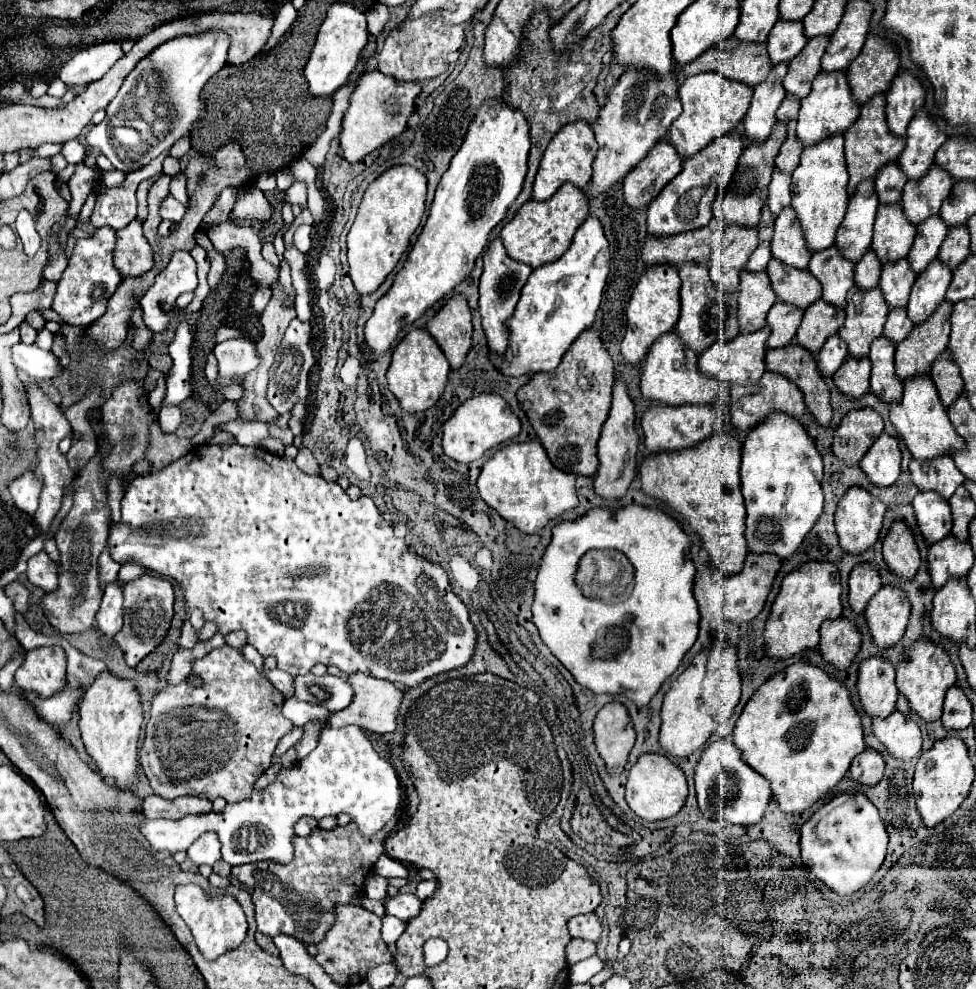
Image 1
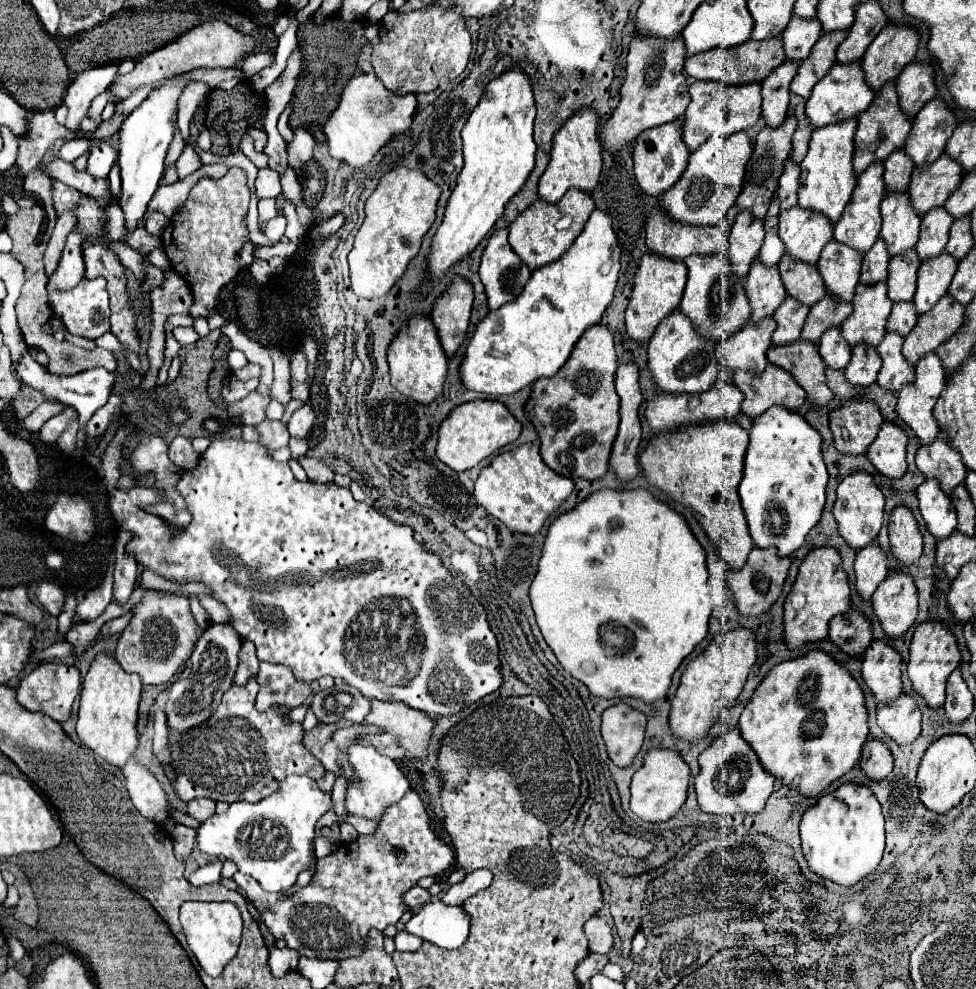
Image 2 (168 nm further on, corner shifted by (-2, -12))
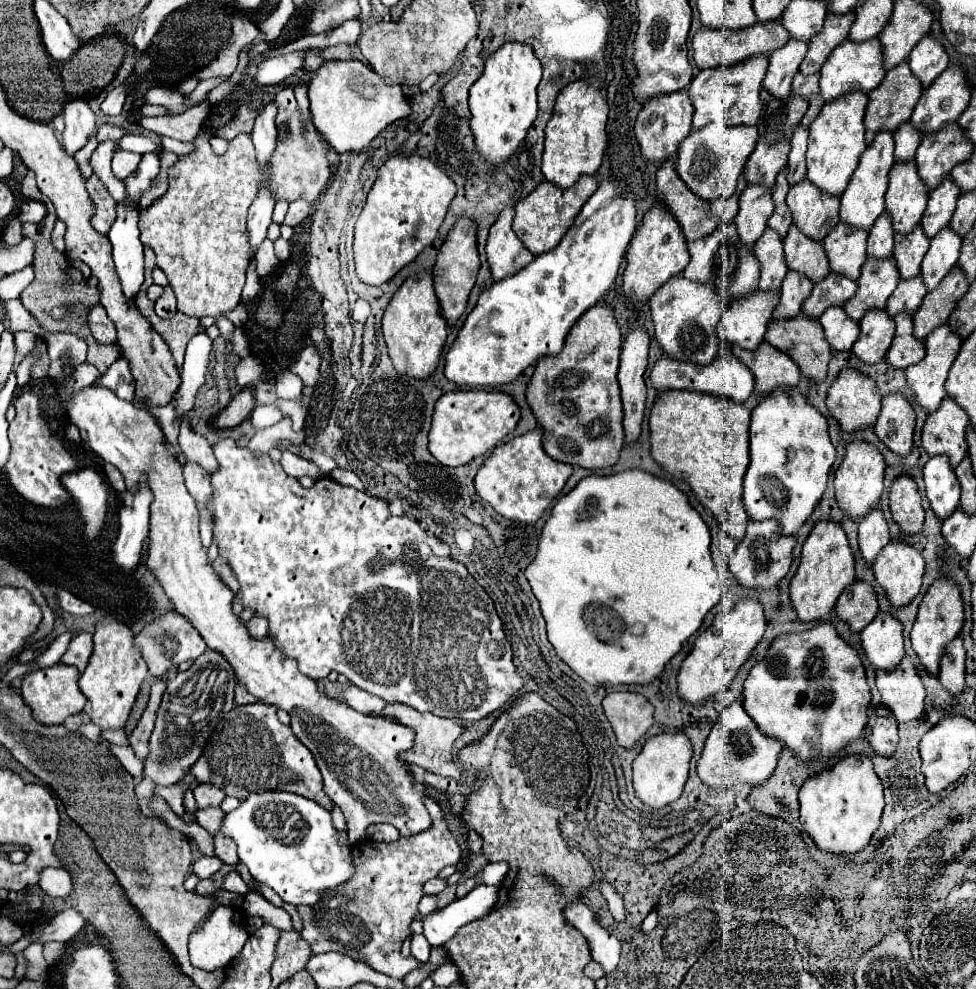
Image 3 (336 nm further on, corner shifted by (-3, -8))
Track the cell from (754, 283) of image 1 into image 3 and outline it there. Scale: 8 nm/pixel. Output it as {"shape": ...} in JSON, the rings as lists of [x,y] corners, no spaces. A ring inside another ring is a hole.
{"shape":[[[764,230],[760,240],[754,244],[754,254],[760,260],[760,290],[778,290],[788,266],[784,260],[782,238],[776,234],[776,230]]]}

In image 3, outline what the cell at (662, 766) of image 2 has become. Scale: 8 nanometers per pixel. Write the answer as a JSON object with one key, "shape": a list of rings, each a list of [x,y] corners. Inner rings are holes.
{"shape":[[[662,732],[646,740],[642,746],[642,752],[634,760],[634,790],[636,796],[652,806],[652,808],[664,808],[670,802],[674,802],[688,780],[688,768],[690,768],[690,758],[692,758],[692,744],[690,738],[676,732]]]}

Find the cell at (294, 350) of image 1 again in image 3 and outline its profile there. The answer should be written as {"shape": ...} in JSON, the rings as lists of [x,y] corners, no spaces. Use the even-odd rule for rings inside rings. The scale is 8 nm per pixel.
{"shape":[[[264,404],[256,406],[252,411],[252,418],[250,418],[252,424],[254,424],[256,428],[268,428],[268,426],[274,426],[276,422],[280,422],[280,420],[282,420],[282,412],[276,408],[272,408],[273,407],[264,407]]]}

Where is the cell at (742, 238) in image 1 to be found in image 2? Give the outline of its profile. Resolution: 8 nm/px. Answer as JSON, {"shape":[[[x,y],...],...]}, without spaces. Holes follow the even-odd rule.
{"shape":[[[741,210],[737,214],[737,220],[729,234],[729,252],[731,252],[731,274],[737,280],[745,280],[751,262],[757,258],[761,246],[763,246],[763,222],[757,218],[751,218],[747,210]]]}

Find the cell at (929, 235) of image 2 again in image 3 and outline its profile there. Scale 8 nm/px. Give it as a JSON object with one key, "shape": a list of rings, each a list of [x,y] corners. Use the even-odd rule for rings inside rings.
{"shape":[[[950,176],[944,178],[944,182],[940,182],[940,186],[930,192],[928,208],[926,208],[926,212],[922,216],[922,222],[920,222],[920,226],[924,228],[928,238],[932,238],[944,226],[948,226],[948,222],[954,214],[958,196],[960,196],[960,190],[958,190],[958,186],[954,186]]]}

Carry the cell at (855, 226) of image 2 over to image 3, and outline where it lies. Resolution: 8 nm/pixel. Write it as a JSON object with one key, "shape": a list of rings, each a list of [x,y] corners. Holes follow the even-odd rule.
{"shape":[[[880,130],[876,134],[874,142],[860,154],[858,168],[854,170],[844,194],[842,194],[842,206],[840,206],[840,220],[862,230],[870,230],[874,220],[884,212],[884,194],[888,188],[888,174],[894,164],[894,138],[892,132]]]}

